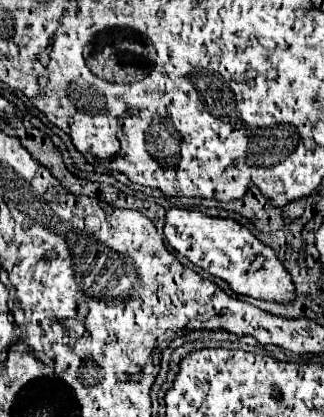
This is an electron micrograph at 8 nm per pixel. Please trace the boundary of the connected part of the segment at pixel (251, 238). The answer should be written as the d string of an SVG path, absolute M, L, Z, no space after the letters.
M172 206L170 210L166 210L164 234L174 250L178 250L182 256L186 256L192 264L200 266L208 274L226 280L232 292L278 302L286 302L292 298L292 280L272 248L260 242L246 226L240 226L236 220L212 218L196 210Z

